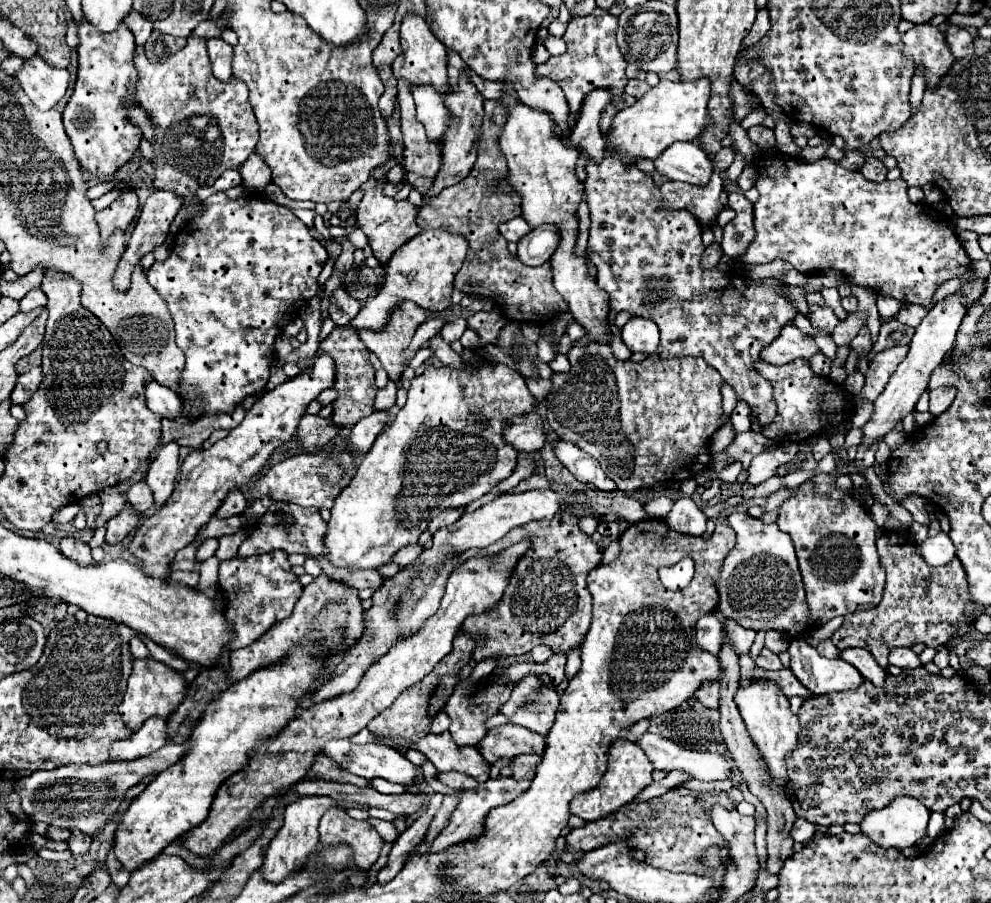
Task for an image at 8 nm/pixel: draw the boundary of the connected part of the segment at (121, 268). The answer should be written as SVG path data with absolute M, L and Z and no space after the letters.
M157 190L155 194L151 194L151 196L147 198L145 206L141 208L141 216L139 216L139 220L137 220L137 226L135 226L131 238L129 238L129 244L127 244L127 248L125 248L125 252L123 252L121 260L119 260L119 264L117 264L117 270L115 270L115 274L113 274L113 286L115 286L115 290L127 292L127 286L131 284L131 272L135 270L135 266L139 264L139 260L141 260L145 254L153 252L157 246L161 246L161 244L165 242L165 238L167 238L167 234L169 234L169 226L171 226L175 214L177 214L179 208L181 208L181 202L179 202L179 200L181 200L181 198L179 198L175 192L167 192L167 190Z

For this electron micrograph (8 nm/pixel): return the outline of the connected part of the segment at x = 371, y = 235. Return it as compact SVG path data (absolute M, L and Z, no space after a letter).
M369 178L361 186L365 190L365 196L357 208L357 222L361 224L361 230L365 232L365 236L369 238L373 256L381 262L381 266L387 266L387 262L391 260L391 254L395 254L395 250L399 250L405 242L415 238L417 234L421 234L421 228L415 222L417 208L413 204L409 204L407 200L395 202L393 198L383 196L383 192L381 192L383 186L385 186L385 182L377 182L373 178Z

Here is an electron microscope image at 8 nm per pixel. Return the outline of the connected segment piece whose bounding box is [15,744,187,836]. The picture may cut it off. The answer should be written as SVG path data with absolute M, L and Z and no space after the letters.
M167 744L153 752L151 756L133 760L133 762L115 762L115 764L67 764L49 772L35 772L27 778L15 782L15 792L19 794L23 812L37 822L47 822L57 828L79 828L85 834L95 836L101 826L105 826L113 814L125 804L125 792L141 782L141 778L161 772L171 764L179 762L187 754L187 746Z

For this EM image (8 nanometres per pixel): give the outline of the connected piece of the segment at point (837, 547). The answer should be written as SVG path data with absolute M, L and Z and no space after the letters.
M817 474L801 484L799 492L781 504L777 524L795 542L813 626L823 626L835 616L871 610L881 602L885 570L875 548L877 526L859 500L839 490L829 474Z

